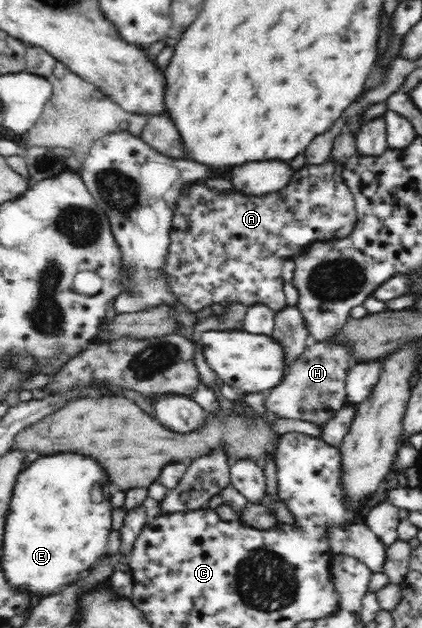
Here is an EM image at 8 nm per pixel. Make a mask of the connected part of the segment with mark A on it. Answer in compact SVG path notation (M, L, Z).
M327 159L321 165L305 164L294 170L289 183L273 194L247 196L241 191L219 192L196 180L182 192L172 224L169 258L164 270L180 302L192 312L211 304L263 303L274 310L287 307L283 292L282 267L285 260L295 259L314 242L348 238L358 223L353 195L342 178L342 167Z

